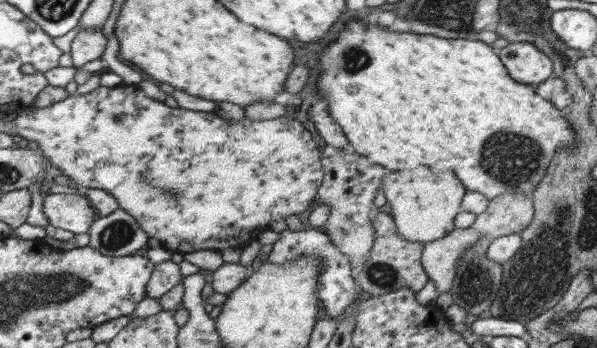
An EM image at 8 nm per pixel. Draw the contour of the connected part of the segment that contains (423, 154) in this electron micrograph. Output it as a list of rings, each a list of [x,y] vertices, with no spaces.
[[[351,17],[339,38],[321,51],[319,66],[318,92],[326,100],[329,116],[341,128],[349,147],[389,172],[419,165],[427,165],[433,171],[451,170],[467,190],[491,200],[503,192],[529,194],[545,176],[553,155],[573,145],[573,130],[565,112],[537,95],[534,85],[514,81],[491,47],[477,38],[445,39],[394,32],[374,25],[366,27]]]

